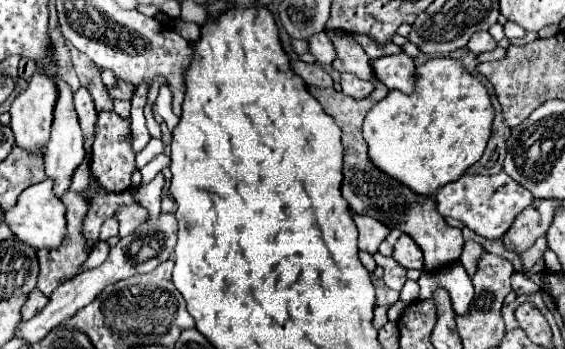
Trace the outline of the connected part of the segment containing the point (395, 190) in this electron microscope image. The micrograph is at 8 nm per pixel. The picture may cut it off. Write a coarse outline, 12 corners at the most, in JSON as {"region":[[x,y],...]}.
{"region":[[309,88],[343,132],[343,198],[409,234],[425,272],[459,262],[463,236],[431,198],[367,158],[363,120],[389,92],[355,100]]}

